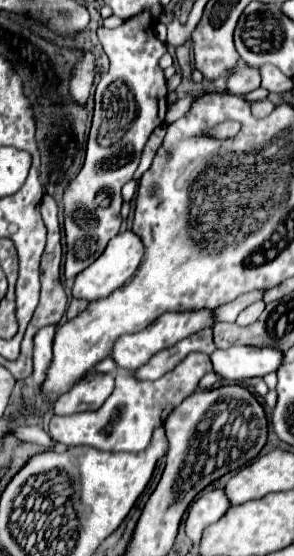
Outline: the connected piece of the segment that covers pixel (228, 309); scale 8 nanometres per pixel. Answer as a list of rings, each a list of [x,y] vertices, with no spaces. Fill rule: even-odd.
[[[264,292],[242,294],[242,296],[236,298],[234,302],[224,304],[224,306],[218,306],[218,308],[212,312],[212,318],[214,318],[214,322],[234,322],[236,316],[238,316],[246,306],[250,306],[250,304],[256,302],[256,300],[260,300],[262,296],[264,296]]]

